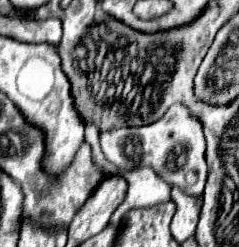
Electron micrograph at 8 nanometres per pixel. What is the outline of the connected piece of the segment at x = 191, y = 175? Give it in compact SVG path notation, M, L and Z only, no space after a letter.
M173 104L165 112L165 116L159 118L155 124L99 132L99 142L101 142L101 150L105 152L105 158L115 166L133 168L135 164L147 164L167 184L175 184L183 188L183 192L187 192L189 196L203 194L203 186L207 180L203 124L183 104Z

